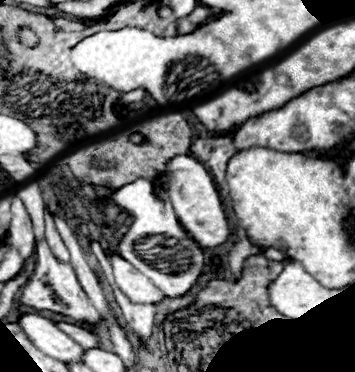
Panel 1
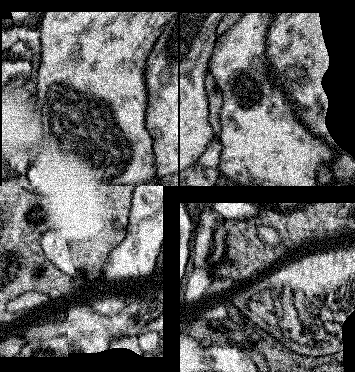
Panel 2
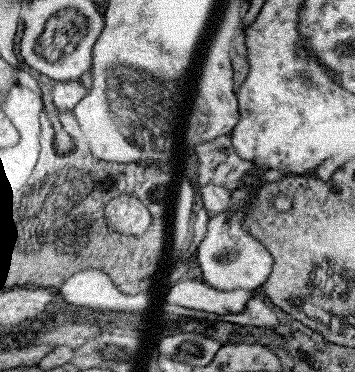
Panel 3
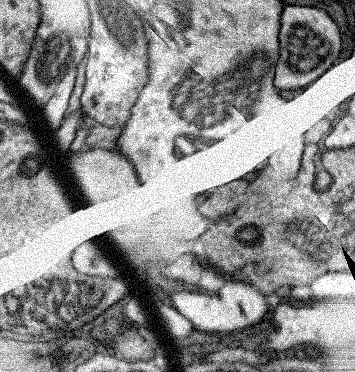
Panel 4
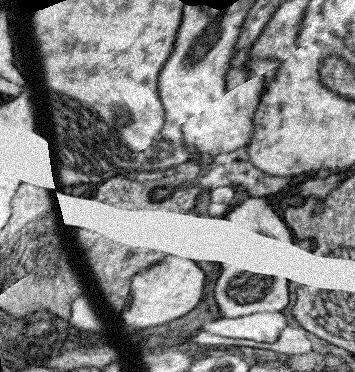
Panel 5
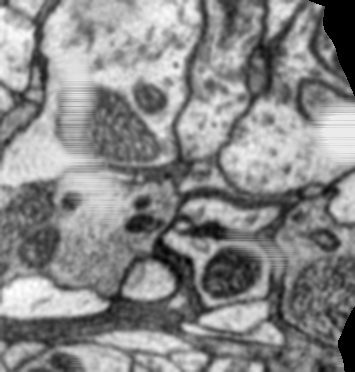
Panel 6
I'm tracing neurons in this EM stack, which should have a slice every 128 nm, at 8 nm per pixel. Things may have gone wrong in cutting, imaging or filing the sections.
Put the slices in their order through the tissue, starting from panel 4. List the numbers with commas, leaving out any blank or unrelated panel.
4, 2, 3, 5, 6, 1

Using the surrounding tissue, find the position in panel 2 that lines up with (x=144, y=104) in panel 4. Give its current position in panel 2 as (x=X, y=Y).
(x=138, y=152)

